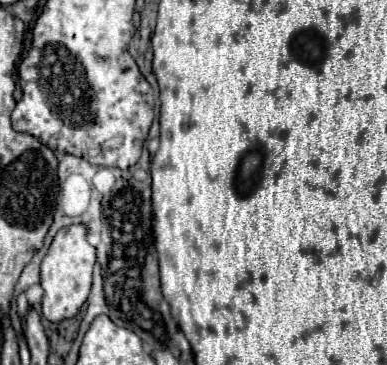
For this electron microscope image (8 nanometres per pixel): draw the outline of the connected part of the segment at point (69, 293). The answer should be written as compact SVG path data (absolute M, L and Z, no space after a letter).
M83 223L65 227L55 235L41 263L41 285L45 291L43 293L43 315L49 321L57 323L61 319L69 319L79 313L91 289L95 261L97 261L97 251L93 245L87 243L87 227Z

